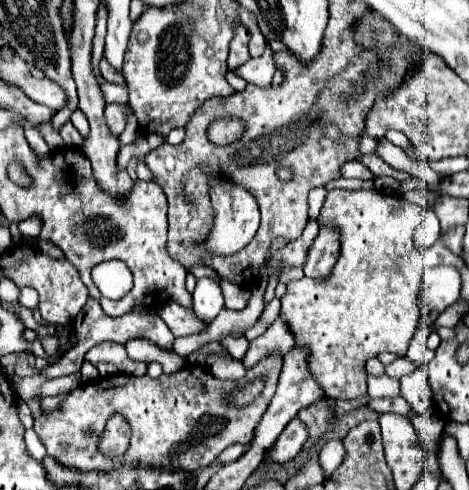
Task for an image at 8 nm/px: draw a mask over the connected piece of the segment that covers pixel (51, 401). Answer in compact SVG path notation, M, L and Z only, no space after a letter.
M59 393L59 395L53 395L53 397L43 397L43 399L41 399L41 409L43 409L45 413L55 411L67 395L69 395L69 393Z

